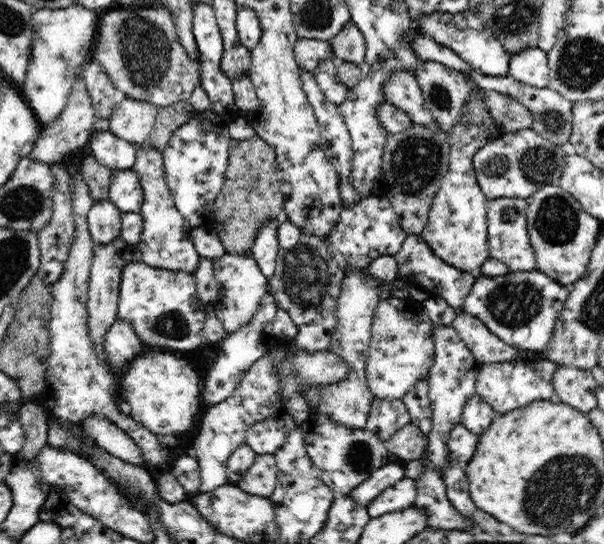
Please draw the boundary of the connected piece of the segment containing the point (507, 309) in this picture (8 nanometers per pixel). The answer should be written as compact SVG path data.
M540 270L509 271L498 277L484 277L476 273L472 292L466 297L463 311L484 322L504 343L520 350L539 352L551 340L556 316L564 308L570 288Z

